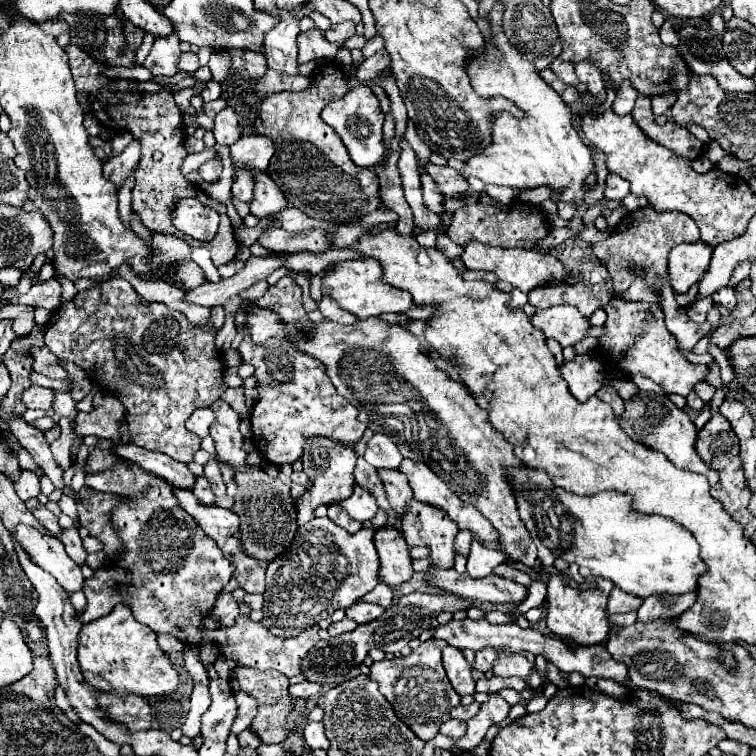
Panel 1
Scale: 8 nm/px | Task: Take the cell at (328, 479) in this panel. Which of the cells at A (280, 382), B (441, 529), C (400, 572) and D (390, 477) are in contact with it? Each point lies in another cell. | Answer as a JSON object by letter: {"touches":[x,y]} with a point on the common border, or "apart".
{"A":{"touches":[323,436]},"B":"apart","C":"apart","D":"apart"}

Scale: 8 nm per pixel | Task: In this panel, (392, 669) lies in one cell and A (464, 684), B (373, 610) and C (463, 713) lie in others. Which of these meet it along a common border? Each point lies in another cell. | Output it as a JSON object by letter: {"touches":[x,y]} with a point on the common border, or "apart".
{"A":{"touches":[449,679]},"B":"apart","C":{"touches":[451,709]}}

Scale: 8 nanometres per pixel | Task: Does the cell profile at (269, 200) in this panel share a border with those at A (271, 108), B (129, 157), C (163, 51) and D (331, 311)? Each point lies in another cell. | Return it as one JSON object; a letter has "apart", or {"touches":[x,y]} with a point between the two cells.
{"A":{"touches":[278,187]},"B":"apart","C":"apart","D":"apart"}

